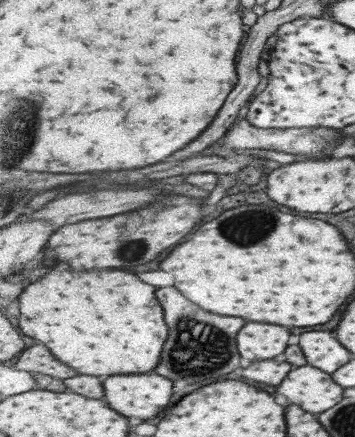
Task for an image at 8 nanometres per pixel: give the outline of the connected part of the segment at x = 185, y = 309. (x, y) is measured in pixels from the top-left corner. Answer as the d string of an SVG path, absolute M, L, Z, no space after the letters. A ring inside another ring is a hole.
M176 287L158 289L158 297L166 309L172 337L168 339L168 345L164 347L164 361L156 369L156 373L164 375L164 377L172 377L172 379L200 377L196 381L200 387L204 387L208 383L214 383L216 381L214 377L218 377L220 371L222 371L222 375L228 375L240 365L242 357L238 353L236 335L246 325L246 321L242 317L222 317L216 313L208 313L208 311L200 309L200 305L192 303ZM212 325L214 325L214 333L212 333ZM212 341L214 341L214 345L212 345ZM200 351L206 351L206 353L200 353Z

